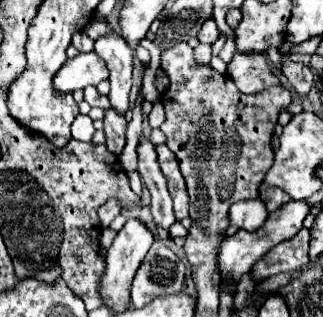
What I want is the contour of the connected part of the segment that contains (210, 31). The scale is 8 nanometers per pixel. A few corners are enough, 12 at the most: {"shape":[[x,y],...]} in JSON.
{"shape":[[214,19],[202,23],[197,38],[200,43],[214,43],[218,27]]}

